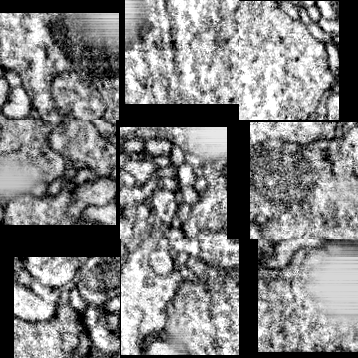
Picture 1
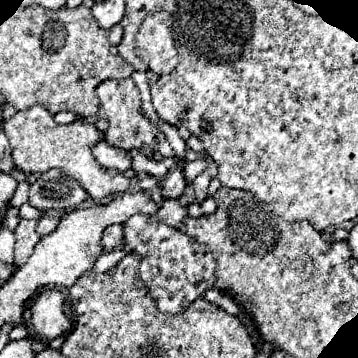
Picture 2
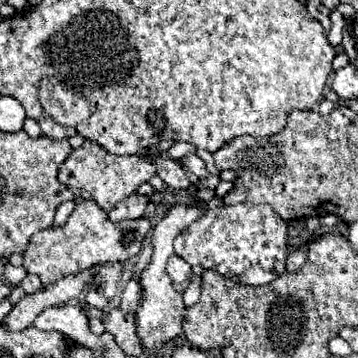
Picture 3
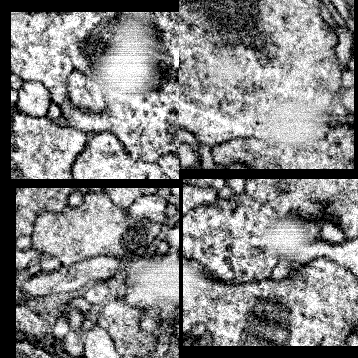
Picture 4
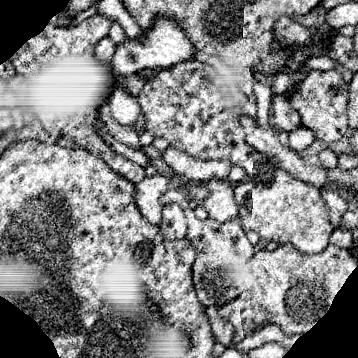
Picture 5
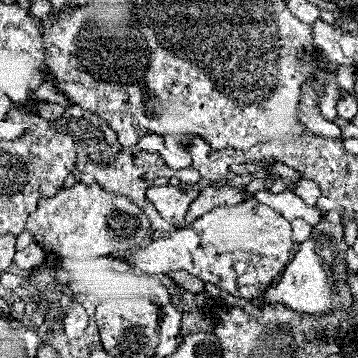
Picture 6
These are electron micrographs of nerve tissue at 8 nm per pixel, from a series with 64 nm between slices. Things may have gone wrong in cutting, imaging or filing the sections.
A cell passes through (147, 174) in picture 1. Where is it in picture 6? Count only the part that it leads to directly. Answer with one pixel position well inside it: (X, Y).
(105, 148)

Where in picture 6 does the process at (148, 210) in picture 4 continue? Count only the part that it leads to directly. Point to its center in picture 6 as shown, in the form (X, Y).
(172, 205)

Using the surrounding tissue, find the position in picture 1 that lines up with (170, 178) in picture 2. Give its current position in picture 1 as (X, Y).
(159, 192)

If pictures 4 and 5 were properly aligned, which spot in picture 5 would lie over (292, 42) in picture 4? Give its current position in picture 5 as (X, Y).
(8, 204)

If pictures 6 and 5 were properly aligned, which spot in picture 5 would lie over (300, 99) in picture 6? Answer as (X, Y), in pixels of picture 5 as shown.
(30, 159)

